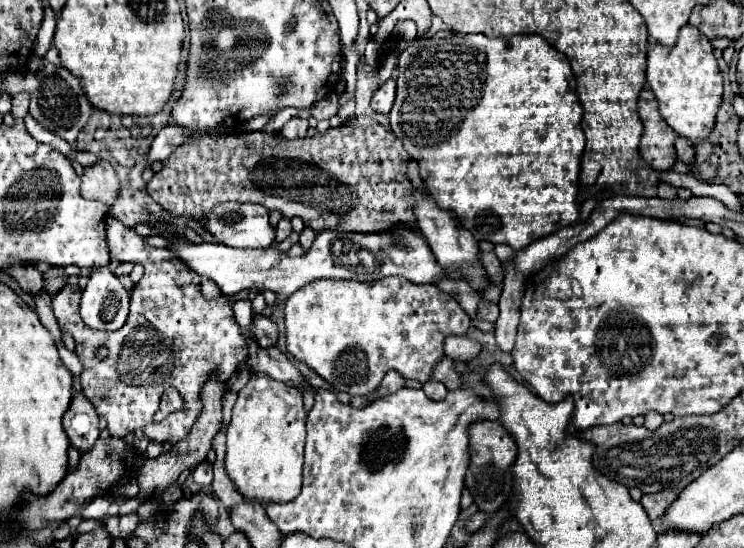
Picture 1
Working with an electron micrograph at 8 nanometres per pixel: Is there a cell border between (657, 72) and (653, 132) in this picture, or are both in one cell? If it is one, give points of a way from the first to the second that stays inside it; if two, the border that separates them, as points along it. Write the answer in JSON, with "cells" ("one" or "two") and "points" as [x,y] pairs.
{"cells":"two","points":[[646,85],[649,86],[653,96],[656,98],[660,115],[669,125],[669,128],[672,128],[673,132],[677,133],[677,136]]}

